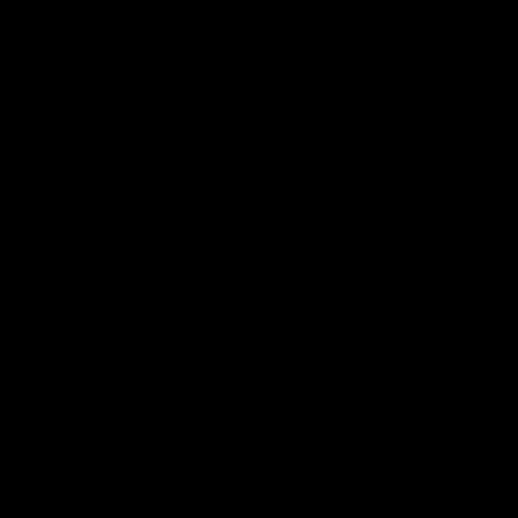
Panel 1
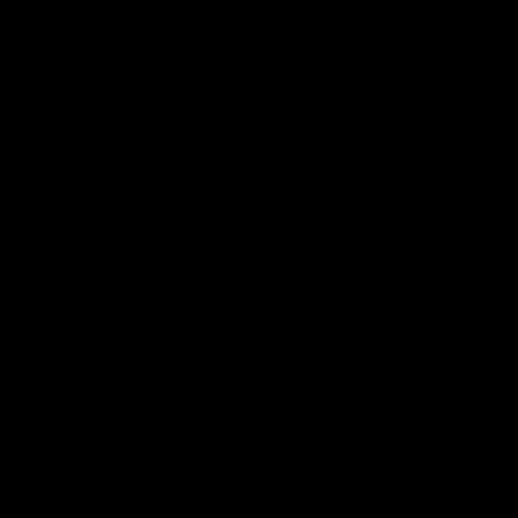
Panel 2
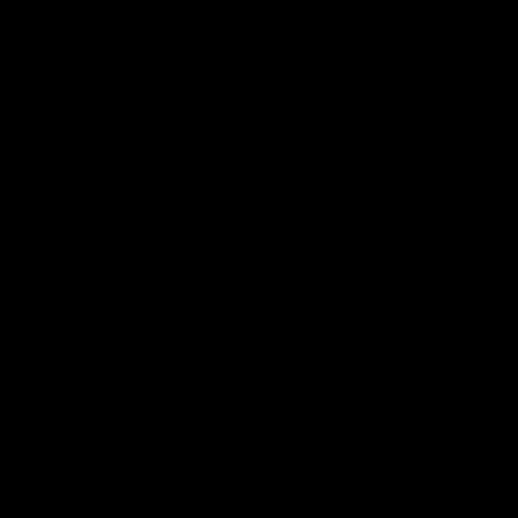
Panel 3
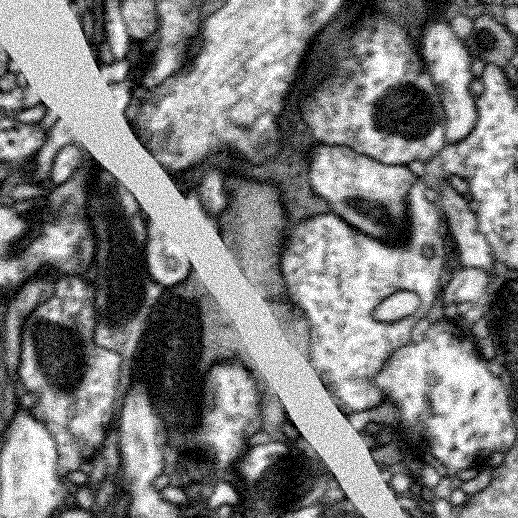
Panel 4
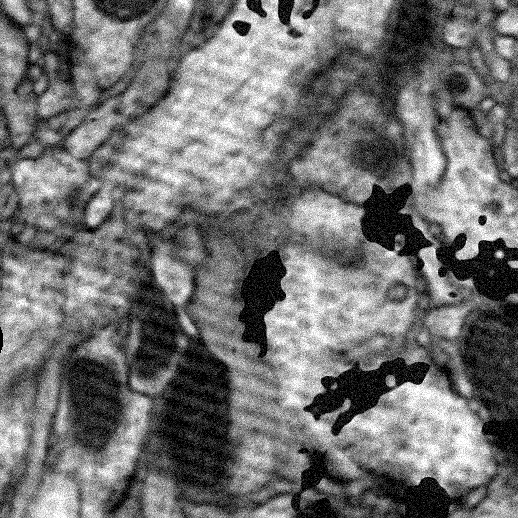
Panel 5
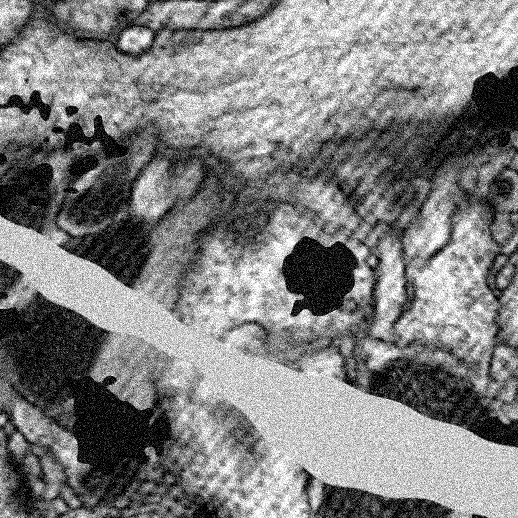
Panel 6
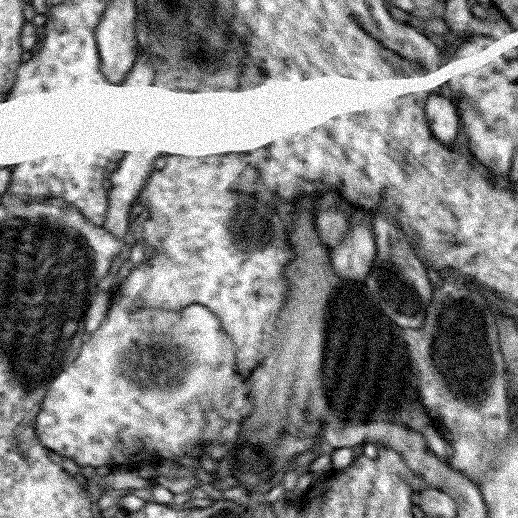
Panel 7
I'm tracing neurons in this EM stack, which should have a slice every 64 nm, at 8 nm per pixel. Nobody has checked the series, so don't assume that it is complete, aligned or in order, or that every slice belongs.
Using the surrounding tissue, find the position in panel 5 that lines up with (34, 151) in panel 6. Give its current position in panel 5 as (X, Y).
(75, 350)

